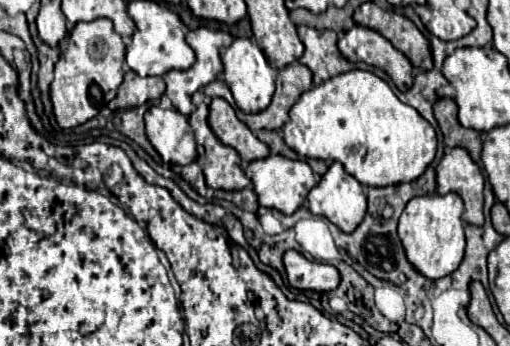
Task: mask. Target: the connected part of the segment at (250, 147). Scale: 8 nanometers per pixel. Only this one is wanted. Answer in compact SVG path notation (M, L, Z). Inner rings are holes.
M213 98L209 104L209 126L217 138L235 148L243 160L259 160L269 156L269 148L235 116L235 110L223 98Z

